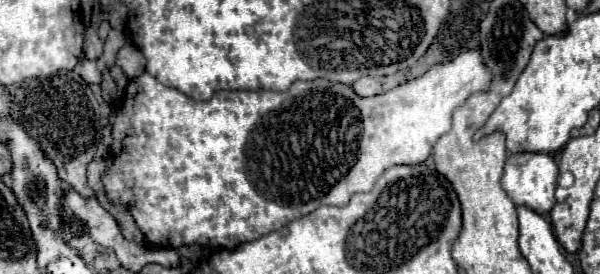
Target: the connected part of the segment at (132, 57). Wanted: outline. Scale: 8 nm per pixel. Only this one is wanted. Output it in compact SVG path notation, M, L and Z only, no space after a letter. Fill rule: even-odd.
M122 47L118 51L118 55L116 55L116 61L118 61L118 65L124 69L124 73L128 77L136 77L136 75L146 71L144 55L136 47Z

